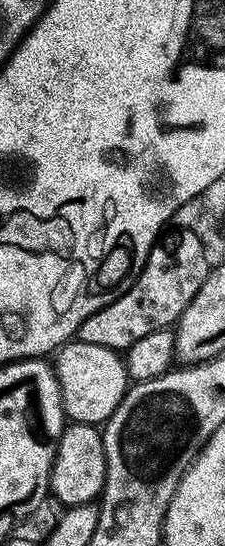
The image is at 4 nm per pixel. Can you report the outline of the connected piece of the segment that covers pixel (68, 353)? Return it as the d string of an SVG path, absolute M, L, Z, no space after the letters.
M78 341L64 343L54 356L53 370L59 382L66 418L72 423L106 423L129 386L127 364L121 358L120 352L105 349L101 345Z

